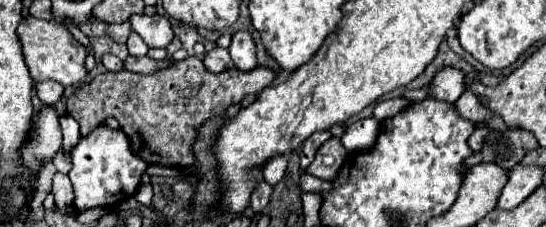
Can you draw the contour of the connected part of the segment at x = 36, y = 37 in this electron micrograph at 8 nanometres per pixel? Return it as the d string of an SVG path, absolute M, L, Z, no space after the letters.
M33 16L23 18L23 22L17 28L17 36L21 40L23 46L23 56L25 56L25 64L29 68L29 74L35 82L43 82L43 80L55 80L63 86L69 84L77 84L85 80L85 56L87 50L83 44L79 44L69 30L59 24L59 22L47 22L47 20L39 20Z

